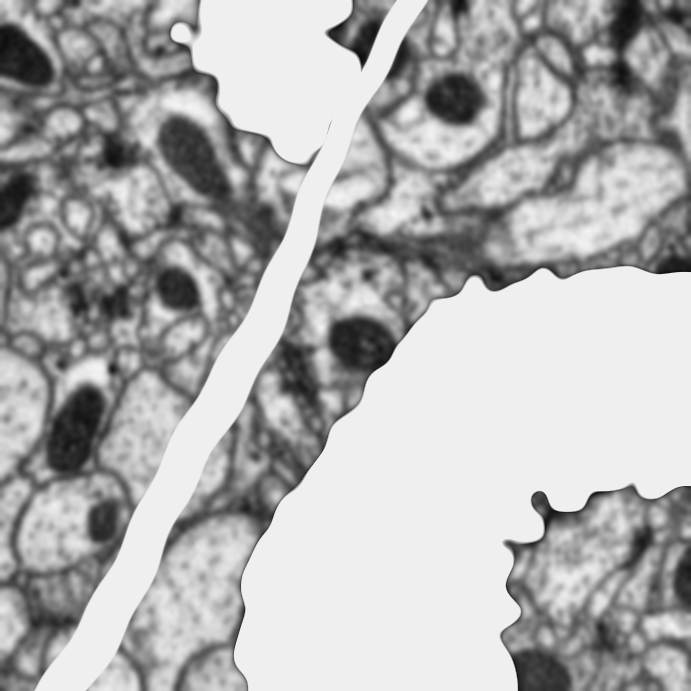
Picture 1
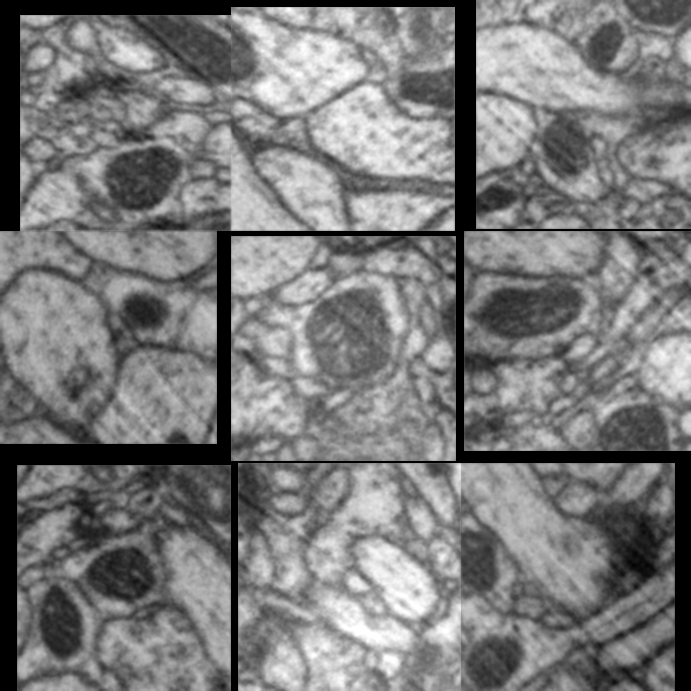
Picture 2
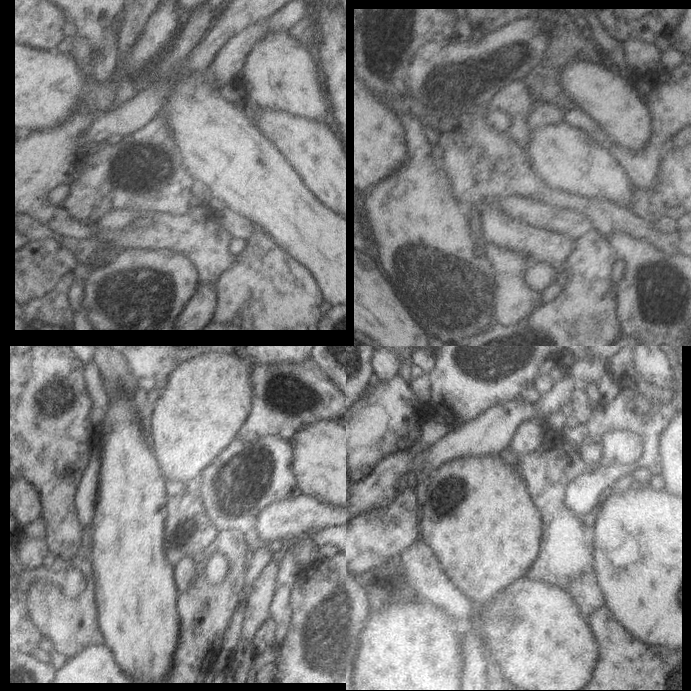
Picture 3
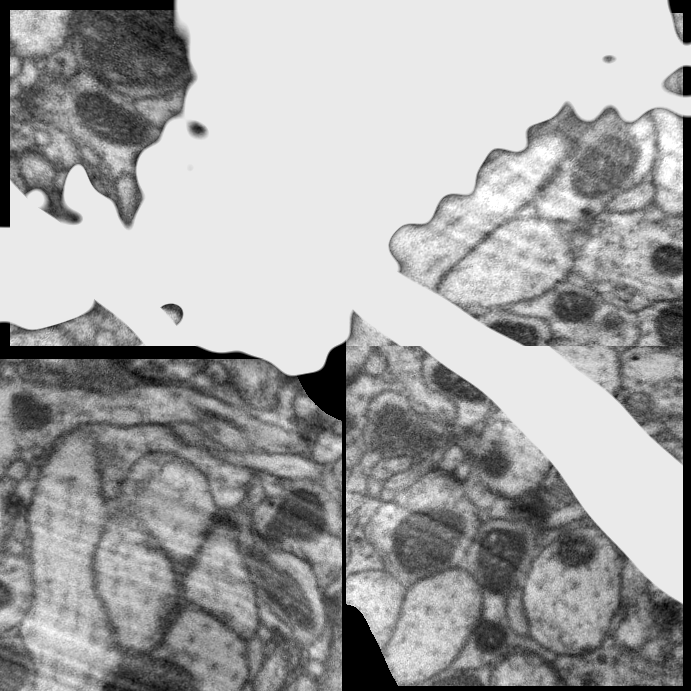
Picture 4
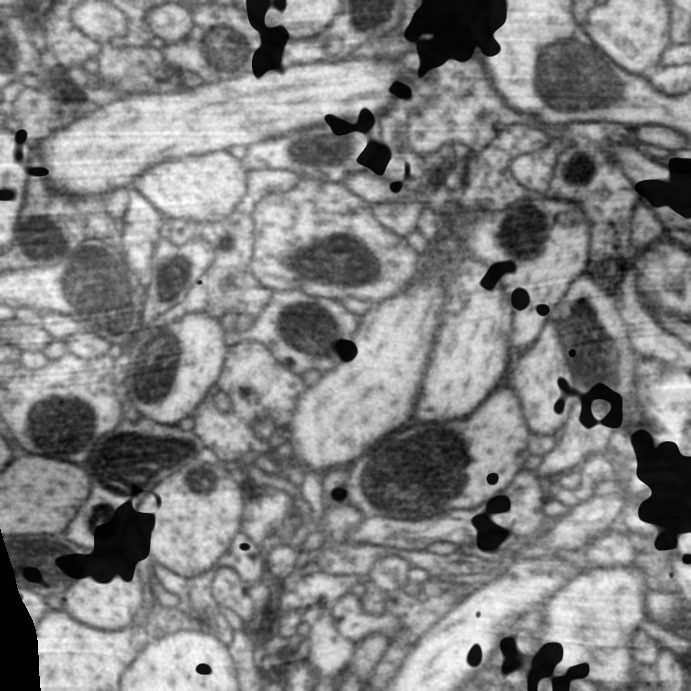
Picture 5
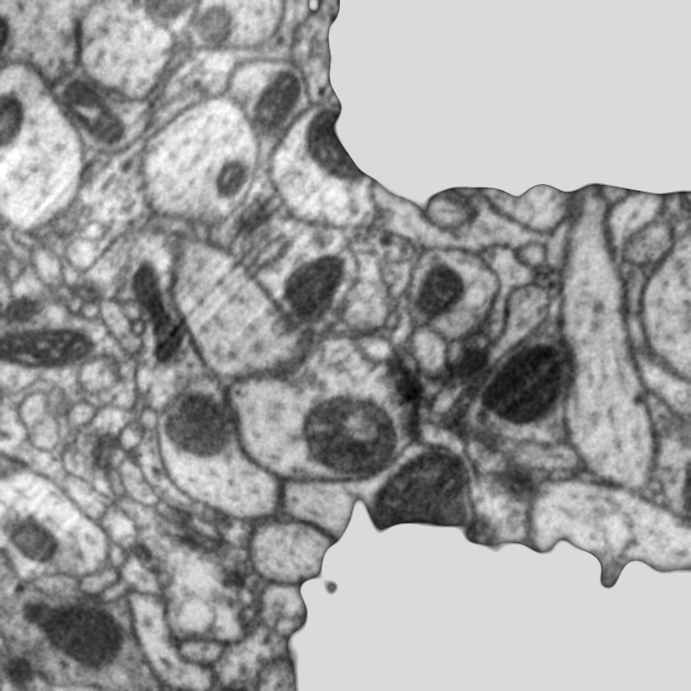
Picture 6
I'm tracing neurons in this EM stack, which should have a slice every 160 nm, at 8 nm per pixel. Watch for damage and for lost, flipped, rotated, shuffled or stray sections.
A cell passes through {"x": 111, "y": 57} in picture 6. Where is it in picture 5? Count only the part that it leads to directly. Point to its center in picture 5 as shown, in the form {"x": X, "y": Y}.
{"x": 110, "y": 589}

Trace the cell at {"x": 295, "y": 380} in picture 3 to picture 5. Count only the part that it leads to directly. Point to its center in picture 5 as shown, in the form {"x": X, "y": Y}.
{"x": 227, "y": 285}

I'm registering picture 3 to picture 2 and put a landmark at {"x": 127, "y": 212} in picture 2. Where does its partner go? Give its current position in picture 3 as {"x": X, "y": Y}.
{"x": 450, "y": 358}

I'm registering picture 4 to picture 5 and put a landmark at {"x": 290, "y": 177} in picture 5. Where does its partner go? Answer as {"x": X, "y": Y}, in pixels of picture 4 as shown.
{"x": 586, "y": 215}

